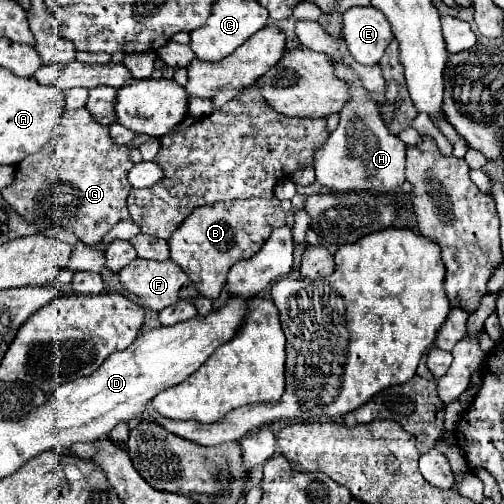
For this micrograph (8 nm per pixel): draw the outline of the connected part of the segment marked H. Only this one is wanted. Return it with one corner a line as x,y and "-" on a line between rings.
329,56
331,64
335,66
337,78
341,78
347,86
349,86
349,100
345,102
345,108
339,110
341,122
339,128
325,140
325,144
313,154
315,160
315,178
321,186
329,188
331,192
361,192
361,190
373,190
373,192
401,192
401,184
405,182
405,144
393,136
387,126
381,120
379,114
379,102
373,100
369,96
369,92
363,88
361,80
357,78
357,74
351,70
351,66
337,58
337,56

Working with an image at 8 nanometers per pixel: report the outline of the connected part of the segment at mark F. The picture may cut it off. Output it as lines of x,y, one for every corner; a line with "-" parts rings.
135,258
131,264
127,264
121,272
119,272
121,284
125,290
129,290
131,294
135,294
141,302
145,302
151,310
163,310
171,304
175,304
177,300
189,300
195,303
195,307
199,316
207,316
213,310
213,301
207,299
193,286
193,282
189,280
189,276
185,276
185,272
173,264
173,260
165,260
165,262
155,262
155,260
143,260
143,258

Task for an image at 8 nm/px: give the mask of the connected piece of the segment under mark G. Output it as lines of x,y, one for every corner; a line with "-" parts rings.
79,108
61,116
45,148
17,164
13,184
1,194
19,216
41,230
63,226
81,242
93,246
117,222
129,218
127,194
133,186
127,174
131,168
129,148
115,144
109,138
109,128
101,126
87,108

